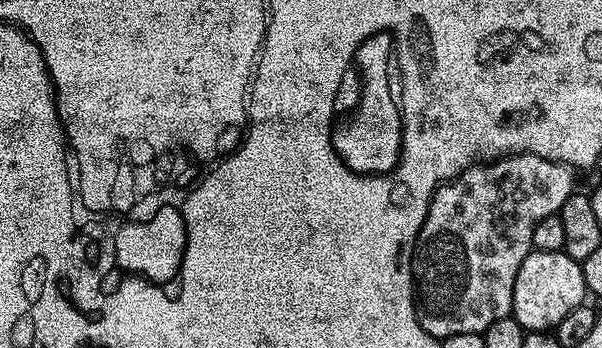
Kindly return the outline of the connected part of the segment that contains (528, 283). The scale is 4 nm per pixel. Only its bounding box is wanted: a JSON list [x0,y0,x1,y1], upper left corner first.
[511,250,586,332]

